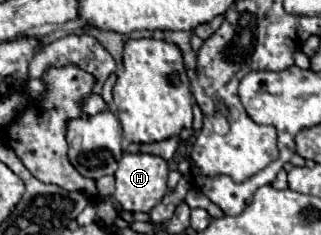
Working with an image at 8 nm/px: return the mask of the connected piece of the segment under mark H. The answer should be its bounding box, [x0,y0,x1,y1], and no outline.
[114,154,168,212]

